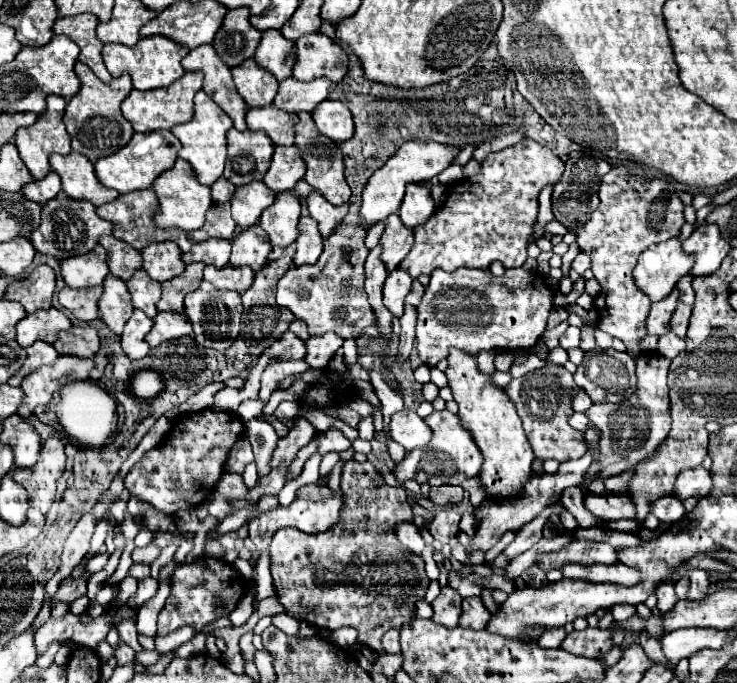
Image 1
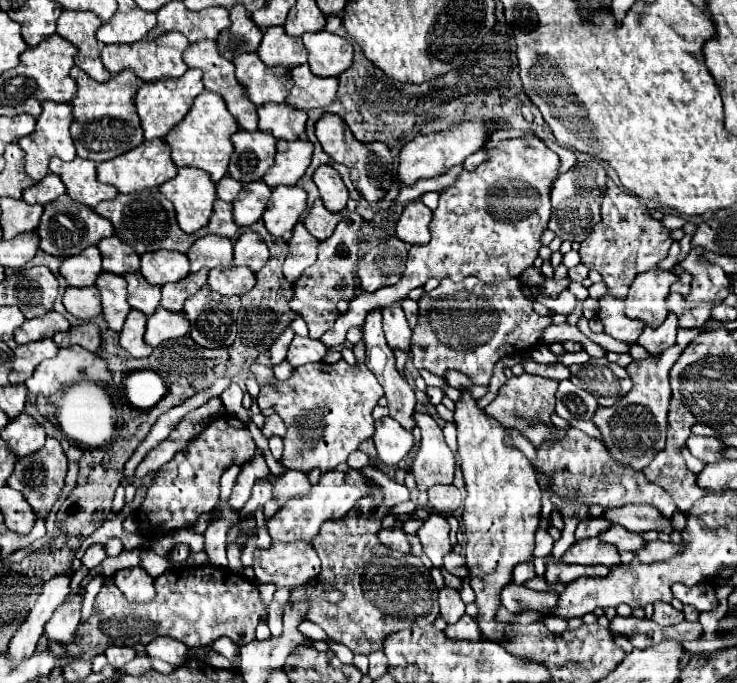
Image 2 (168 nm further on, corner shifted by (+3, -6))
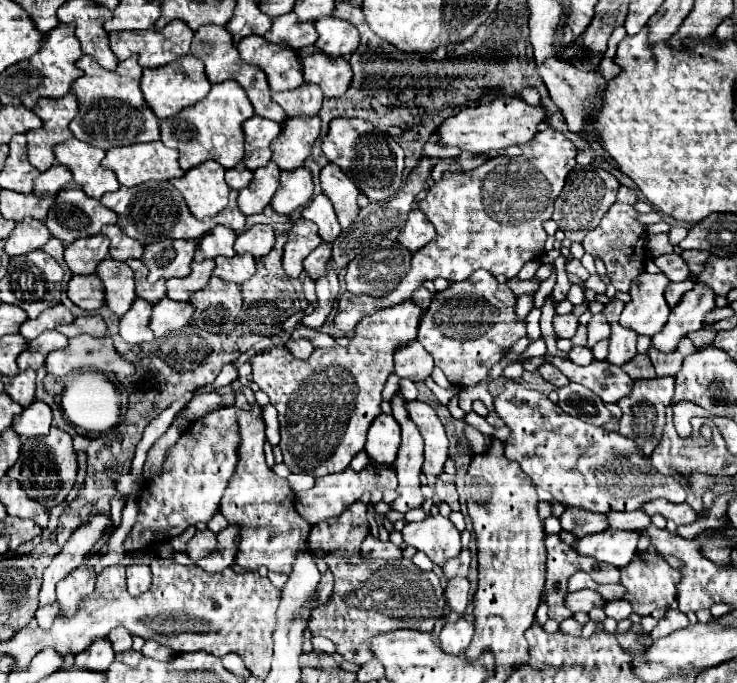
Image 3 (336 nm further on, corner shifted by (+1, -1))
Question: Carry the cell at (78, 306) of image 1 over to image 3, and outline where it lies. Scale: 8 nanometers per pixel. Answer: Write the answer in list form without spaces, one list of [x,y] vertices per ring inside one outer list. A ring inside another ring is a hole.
[[[97,274],[73,276],[67,284],[67,296],[83,310],[97,310],[105,304],[105,286]]]

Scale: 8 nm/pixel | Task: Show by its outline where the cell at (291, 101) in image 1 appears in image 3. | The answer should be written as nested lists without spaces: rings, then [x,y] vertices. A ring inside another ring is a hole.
[[[311,54],[303,58],[303,66],[305,66],[305,80],[321,86],[323,94],[329,98],[345,94],[353,80],[351,64],[345,58],[337,58],[331,62],[325,54]]]

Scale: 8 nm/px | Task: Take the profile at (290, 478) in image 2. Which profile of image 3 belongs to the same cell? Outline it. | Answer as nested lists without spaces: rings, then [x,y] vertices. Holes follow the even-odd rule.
[[[253,402],[251,410],[239,410],[237,426],[241,436],[237,448],[239,462],[221,498],[221,514],[229,524],[239,526],[241,530],[237,564],[247,572],[255,572],[259,566],[267,566],[271,572],[289,574],[289,566],[293,566],[293,552],[297,552],[297,546],[301,546],[301,542],[305,542],[305,538],[309,536],[311,524],[297,514],[295,494],[289,488],[287,480],[279,478],[265,464],[263,408],[257,402]]]

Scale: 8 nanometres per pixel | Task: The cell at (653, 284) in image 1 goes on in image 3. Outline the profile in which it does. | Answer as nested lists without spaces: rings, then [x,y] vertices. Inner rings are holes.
[[[641,272],[631,284],[631,302],[621,312],[621,326],[643,336],[657,334],[669,318],[669,306],[663,298],[667,284],[665,274]]]

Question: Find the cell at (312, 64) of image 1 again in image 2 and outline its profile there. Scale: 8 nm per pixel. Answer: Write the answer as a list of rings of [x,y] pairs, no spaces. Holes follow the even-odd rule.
[[[319,31],[315,35],[303,35],[303,45],[309,53],[309,67],[315,77],[339,77],[351,67],[353,45],[345,37]]]

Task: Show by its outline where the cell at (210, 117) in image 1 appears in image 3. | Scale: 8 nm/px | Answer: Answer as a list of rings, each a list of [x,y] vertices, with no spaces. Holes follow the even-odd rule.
[[[225,80],[221,84],[213,84],[211,92],[195,106],[189,106],[179,114],[161,120],[161,142],[169,148],[179,150],[179,164],[183,170],[191,170],[193,166],[203,164],[207,160],[215,160],[225,168],[233,168],[245,156],[245,138],[241,126],[253,114],[255,110],[245,90],[237,82]]]

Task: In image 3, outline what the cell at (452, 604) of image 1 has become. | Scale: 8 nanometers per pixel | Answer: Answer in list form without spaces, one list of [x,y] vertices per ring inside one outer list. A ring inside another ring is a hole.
[[[453,578],[445,588],[447,604],[453,612],[461,614],[469,604],[469,580],[467,578]]]

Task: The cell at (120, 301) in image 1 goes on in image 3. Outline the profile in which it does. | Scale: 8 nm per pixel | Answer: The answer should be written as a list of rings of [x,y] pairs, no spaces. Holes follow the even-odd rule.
[[[105,258],[97,266],[97,276],[105,284],[105,304],[117,314],[123,316],[135,300],[133,270],[119,260]]]

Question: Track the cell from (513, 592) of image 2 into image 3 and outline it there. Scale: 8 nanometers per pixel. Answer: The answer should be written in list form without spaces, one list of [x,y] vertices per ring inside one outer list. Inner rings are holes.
[[[579,590],[579,592],[569,592],[565,598],[565,606],[573,612],[589,612],[591,608],[605,608],[605,600],[601,598],[599,592],[593,590]]]

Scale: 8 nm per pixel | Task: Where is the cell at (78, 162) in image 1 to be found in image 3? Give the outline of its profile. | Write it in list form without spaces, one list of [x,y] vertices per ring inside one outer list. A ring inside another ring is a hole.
[[[69,138],[67,142],[57,144],[53,150],[57,162],[71,168],[73,180],[87,196],[101,198],[105,192],[115,192],[119,188],[119,180],[115,178],[113,170],[101,166],[105,150],[77,138]]]

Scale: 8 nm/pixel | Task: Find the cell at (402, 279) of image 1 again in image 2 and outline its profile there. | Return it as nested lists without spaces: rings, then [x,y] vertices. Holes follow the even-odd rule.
[[[393,303],[391,307],[383,307],[383,331],[391,349],[405,349],[409,351],[411,329],[405,321],[401,303]]]

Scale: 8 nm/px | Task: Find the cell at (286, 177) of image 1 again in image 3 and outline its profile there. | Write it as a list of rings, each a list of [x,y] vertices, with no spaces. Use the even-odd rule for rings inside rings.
[[[319,116],[287,118],[283,122],[281,134],[271,142],[273,162],[277,162],[281,170],[293,170],[301,166],[311,154],[311,146],[319,138],[319,132],[321,132]]]

